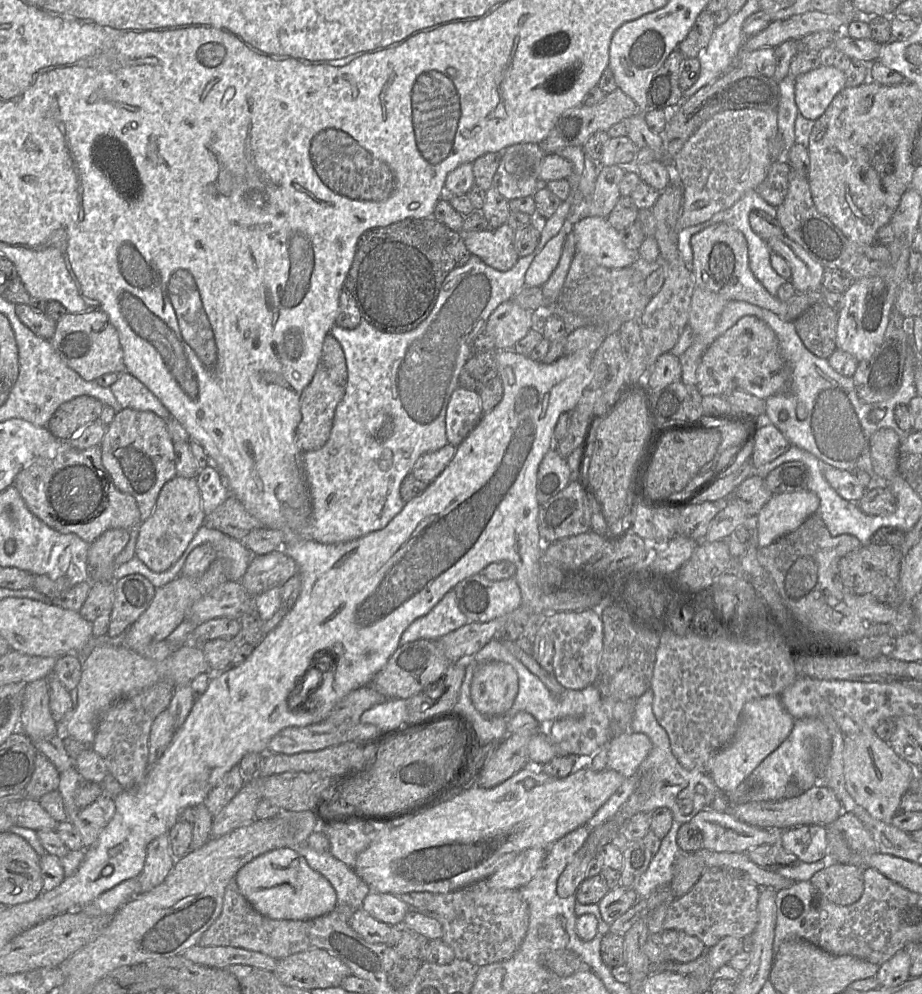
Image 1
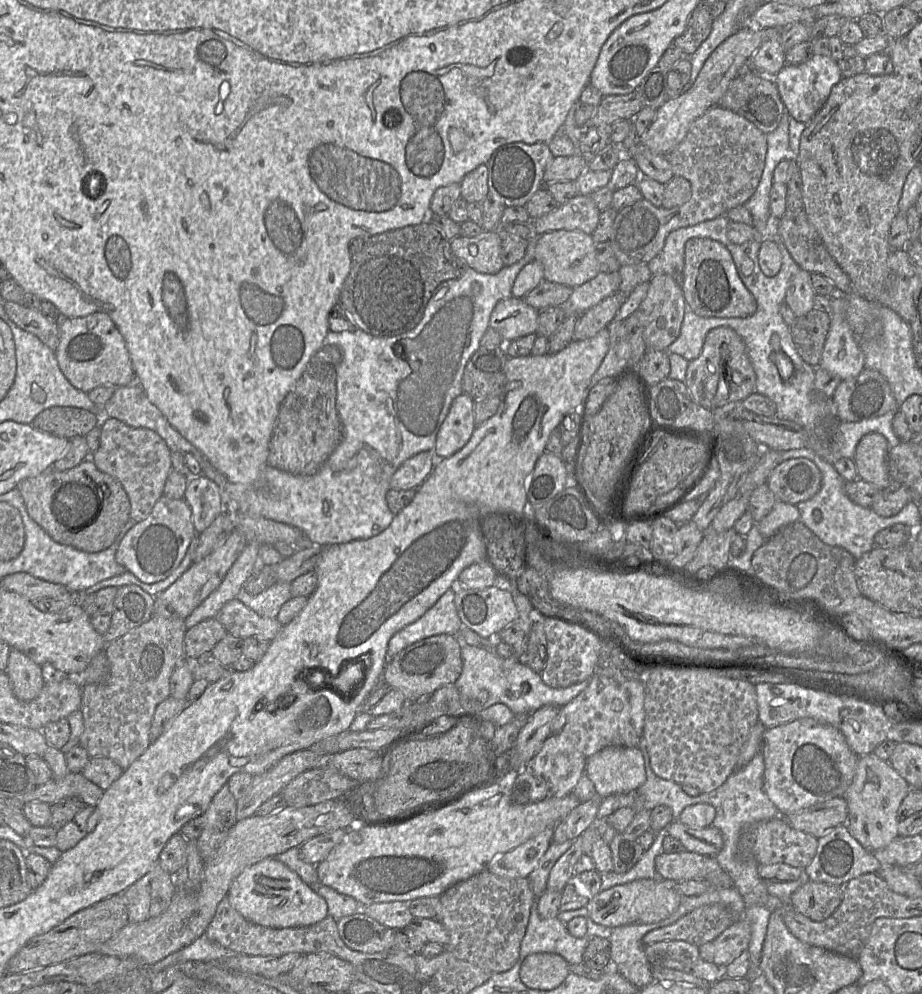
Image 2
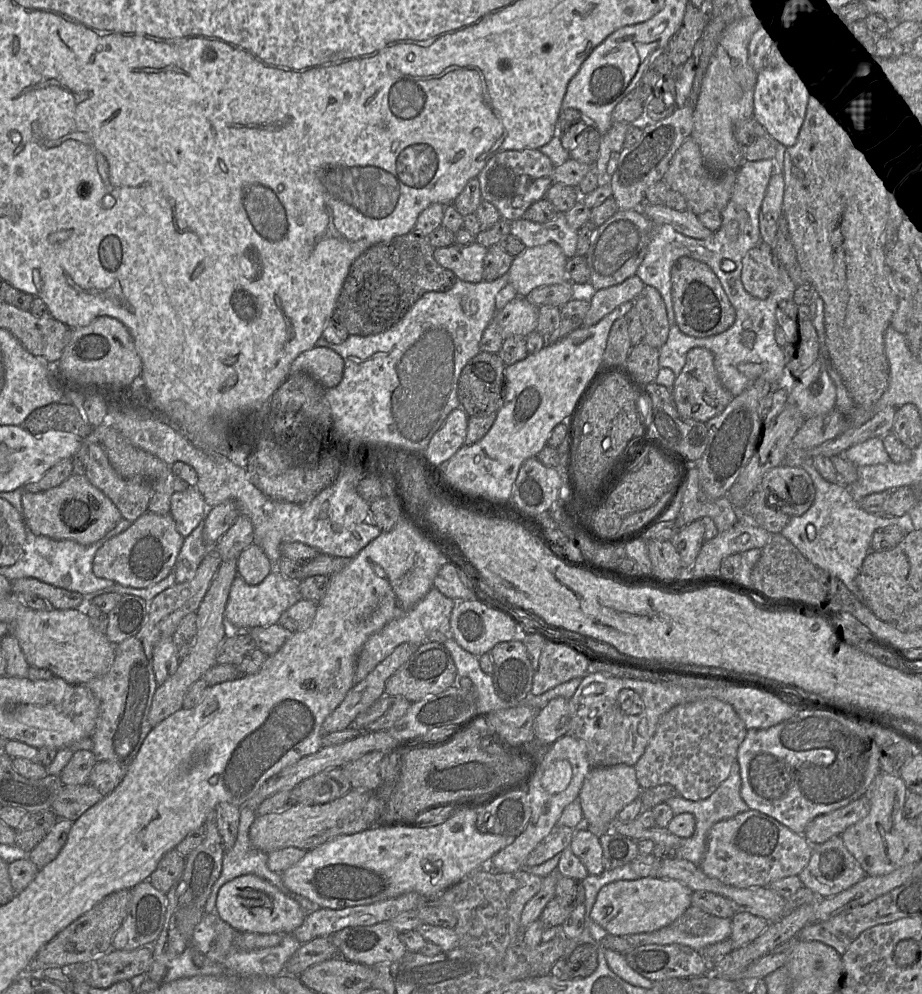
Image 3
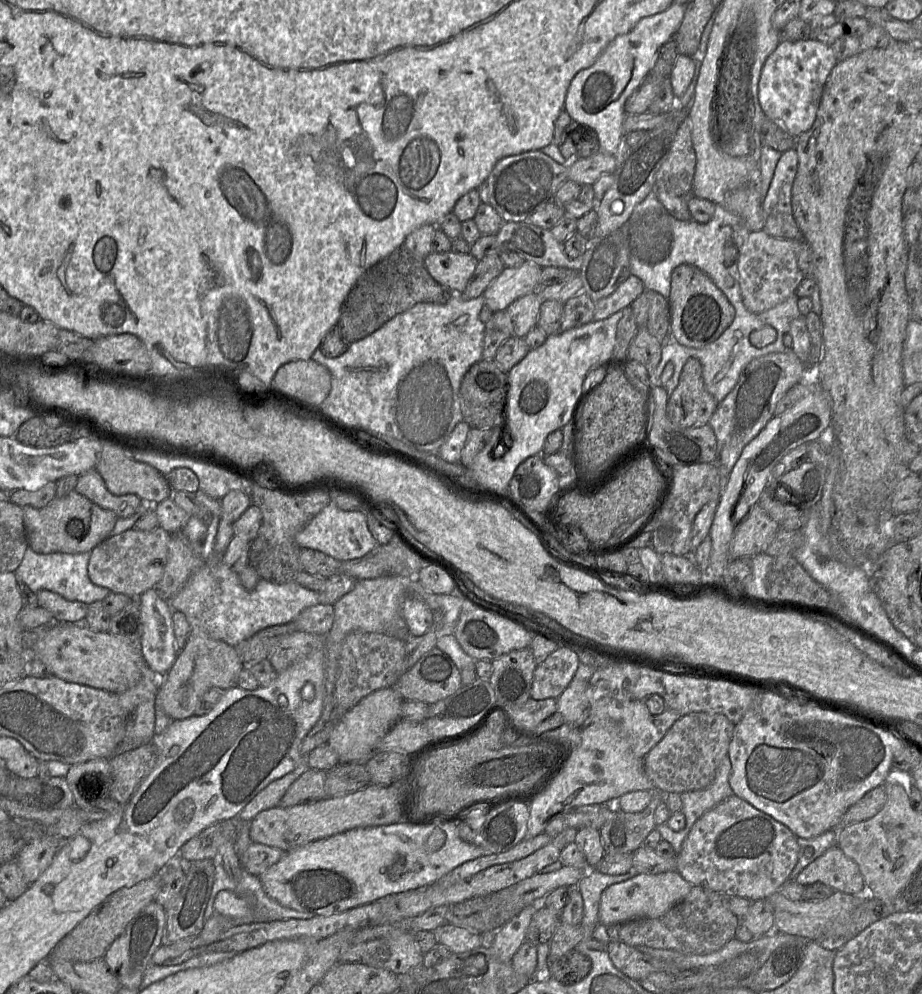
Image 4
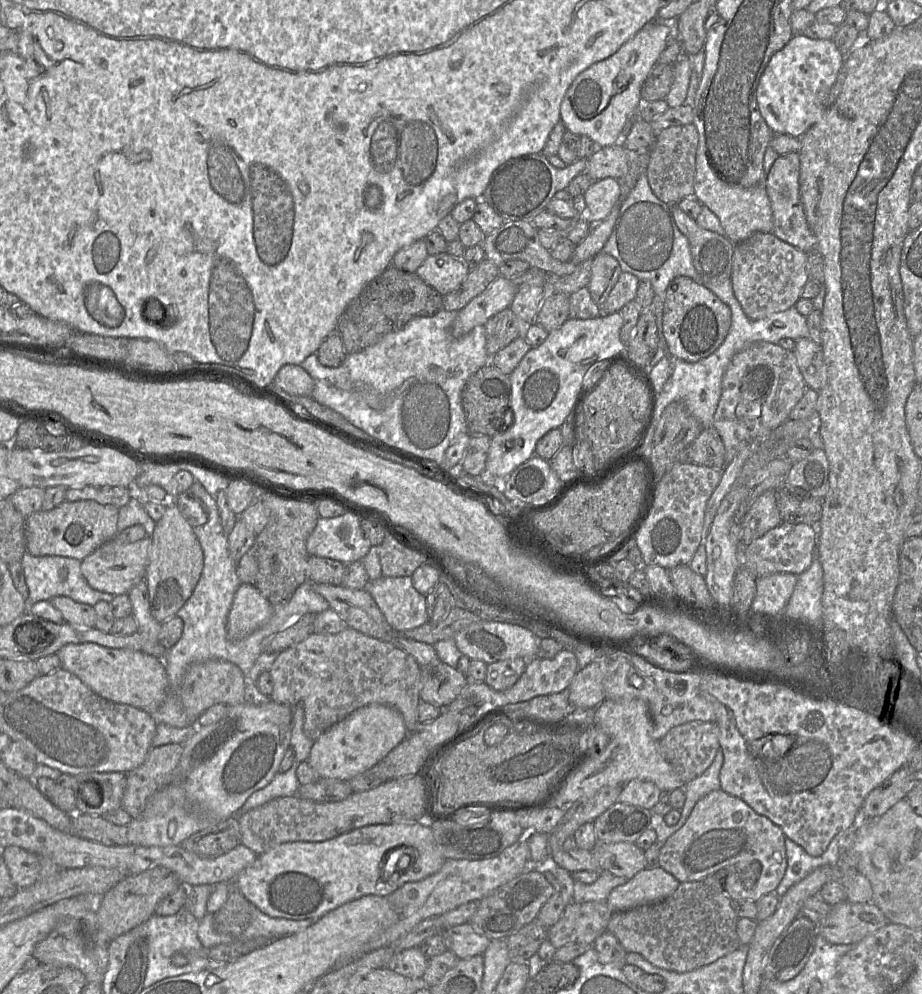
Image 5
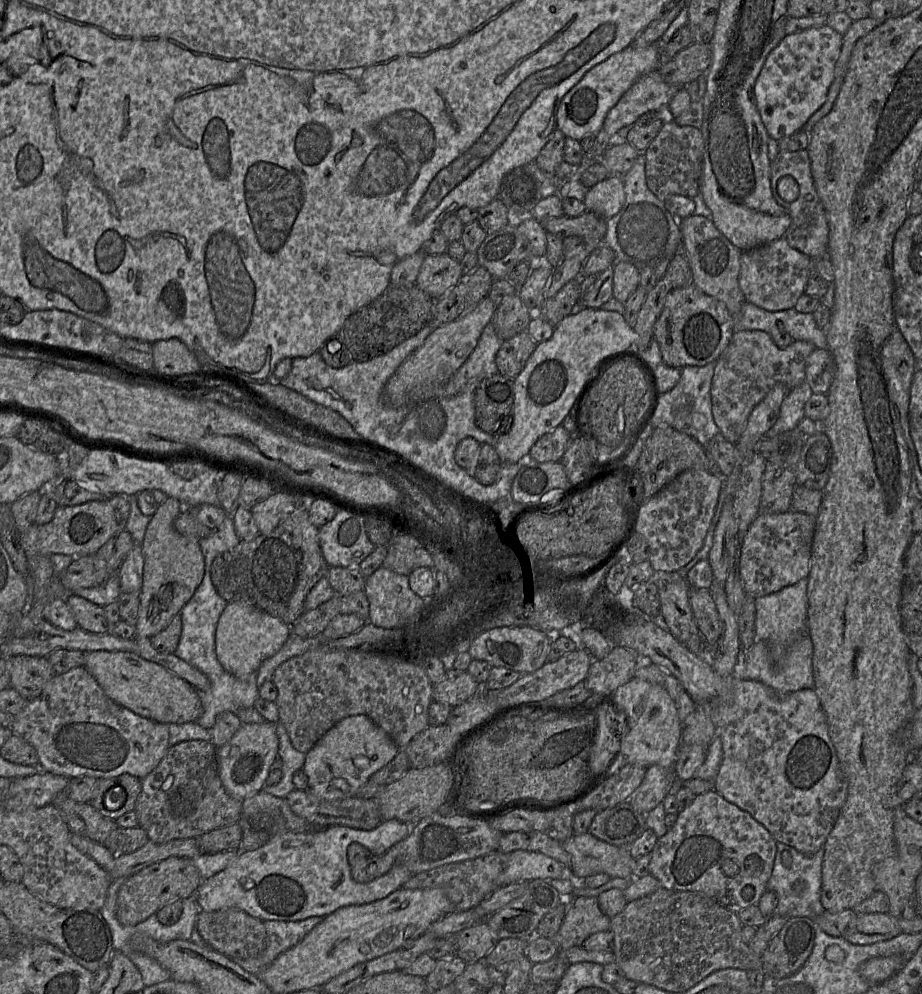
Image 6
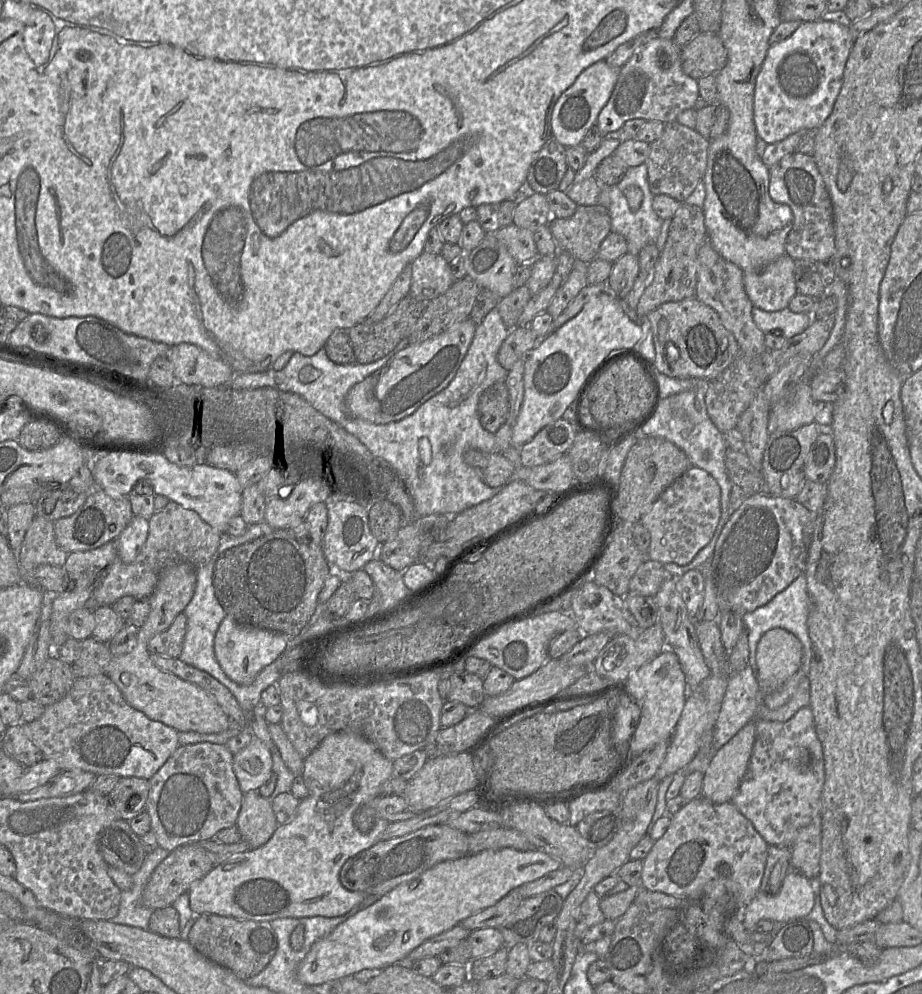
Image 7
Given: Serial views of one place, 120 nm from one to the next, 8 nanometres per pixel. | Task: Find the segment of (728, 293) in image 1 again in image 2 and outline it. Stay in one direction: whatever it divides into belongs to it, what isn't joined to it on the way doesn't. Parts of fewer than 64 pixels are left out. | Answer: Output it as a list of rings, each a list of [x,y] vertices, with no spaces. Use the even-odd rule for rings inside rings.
[[[709,238],[687,241],[681,288],[688,310],[700,317],[742,318],[753,315],[757,309],[757,302],[744,285],[727,246]]]

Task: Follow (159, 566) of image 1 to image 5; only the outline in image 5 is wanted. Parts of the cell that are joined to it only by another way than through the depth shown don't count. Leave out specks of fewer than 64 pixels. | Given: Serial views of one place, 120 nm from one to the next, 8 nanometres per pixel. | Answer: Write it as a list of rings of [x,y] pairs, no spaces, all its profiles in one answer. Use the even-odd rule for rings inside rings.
[[[150,537],[133,543],[120,543],[112,539],[81,560],[81,573],[93,589],[115,596],[128,594],[133,586],[145,579],[150,543]]]

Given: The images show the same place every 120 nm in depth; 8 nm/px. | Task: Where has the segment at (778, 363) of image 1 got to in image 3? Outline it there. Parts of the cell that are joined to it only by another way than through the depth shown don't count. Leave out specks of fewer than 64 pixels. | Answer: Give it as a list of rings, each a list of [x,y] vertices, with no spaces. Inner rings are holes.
[[[706,348],[691,349],[680,374],[671,389],[678,413],[689,418],[707,423],[711,418],[724,411],[734,396],[722,384],[714,365],[714,355]]]

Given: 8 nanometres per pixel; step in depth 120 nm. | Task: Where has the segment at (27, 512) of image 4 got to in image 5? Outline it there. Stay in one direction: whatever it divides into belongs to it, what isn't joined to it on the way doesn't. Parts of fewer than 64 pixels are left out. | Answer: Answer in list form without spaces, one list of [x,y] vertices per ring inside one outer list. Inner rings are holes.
[[[94,500],[63,501],[51,510],[39,510],[26,517],[26,551],[33,556],[57,555],[83,560],[102,544],[117,535],[119,508],[113,505],[101,505]]]

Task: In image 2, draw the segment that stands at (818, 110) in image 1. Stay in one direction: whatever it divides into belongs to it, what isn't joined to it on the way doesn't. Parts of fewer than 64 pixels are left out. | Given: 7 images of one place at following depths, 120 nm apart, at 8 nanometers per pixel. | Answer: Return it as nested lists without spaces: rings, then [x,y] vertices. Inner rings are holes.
[[[814,54],[799,65],[786,64],[775,76],[786,112],[795,120],[808,123],[827,101],[832,88],[843,78],[838,63],[830,57]]]

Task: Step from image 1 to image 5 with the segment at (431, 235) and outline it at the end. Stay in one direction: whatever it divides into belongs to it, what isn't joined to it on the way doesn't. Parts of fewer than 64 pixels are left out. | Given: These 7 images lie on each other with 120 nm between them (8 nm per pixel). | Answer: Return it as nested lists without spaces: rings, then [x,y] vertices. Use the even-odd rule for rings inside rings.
[[[391,264],[367,282],[345,307],[337,329],[346,354],[353,354],[374,345],[386,334],[400,330],[415,317],[427,317],[442,309],[442,295],[426,284],[416,272],[405,272]]]

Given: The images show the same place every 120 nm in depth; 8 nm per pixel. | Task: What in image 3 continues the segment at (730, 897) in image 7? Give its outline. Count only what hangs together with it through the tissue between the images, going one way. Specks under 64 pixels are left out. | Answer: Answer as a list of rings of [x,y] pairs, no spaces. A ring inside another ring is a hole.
[[[749,809],[714,824],[698,867],[707,876],[727,885],[738,888],[766,887],[774,880],[798,876],[809,863],[813,850],[803,834],[793,832],[771,816]]]

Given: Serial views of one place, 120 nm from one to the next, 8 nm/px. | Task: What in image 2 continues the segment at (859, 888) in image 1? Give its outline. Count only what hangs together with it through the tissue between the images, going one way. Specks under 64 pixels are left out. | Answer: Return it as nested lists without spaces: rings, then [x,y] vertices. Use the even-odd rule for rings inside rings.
[[[808,880],[790,896],[790,902],[798,913],[813,921],[823,921],[841,904],[843,887]]]

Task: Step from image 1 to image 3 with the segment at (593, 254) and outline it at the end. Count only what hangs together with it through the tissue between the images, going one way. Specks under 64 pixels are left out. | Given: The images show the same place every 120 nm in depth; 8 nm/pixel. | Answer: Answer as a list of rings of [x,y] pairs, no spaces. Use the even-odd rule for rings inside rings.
[[[555,242],[525,248],[524,251],[514,257],[511,263],[507,272],[508,284],[514,287],[517,296],[526,297],[532,290],[538,287],[571,282],[565,269],[568,259],[562,248]]]

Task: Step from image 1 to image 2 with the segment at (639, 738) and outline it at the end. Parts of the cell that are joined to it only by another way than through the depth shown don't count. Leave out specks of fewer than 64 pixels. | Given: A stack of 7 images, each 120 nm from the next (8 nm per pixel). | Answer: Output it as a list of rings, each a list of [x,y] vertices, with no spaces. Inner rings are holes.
[[[607,746],[586,759],[584,773],[602,799],[629,792],[646,781],[645,758],[639,747]]]

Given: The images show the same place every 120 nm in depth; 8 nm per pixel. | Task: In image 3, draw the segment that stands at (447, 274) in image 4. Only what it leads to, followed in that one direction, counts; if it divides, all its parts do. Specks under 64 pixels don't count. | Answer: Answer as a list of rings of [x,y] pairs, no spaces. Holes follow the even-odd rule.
[[[474,242],[468,246],[452,244],[434,248],[434,259],[452,271],[457,279],[478,283],[483,280],[483,261],[488,248]]]

